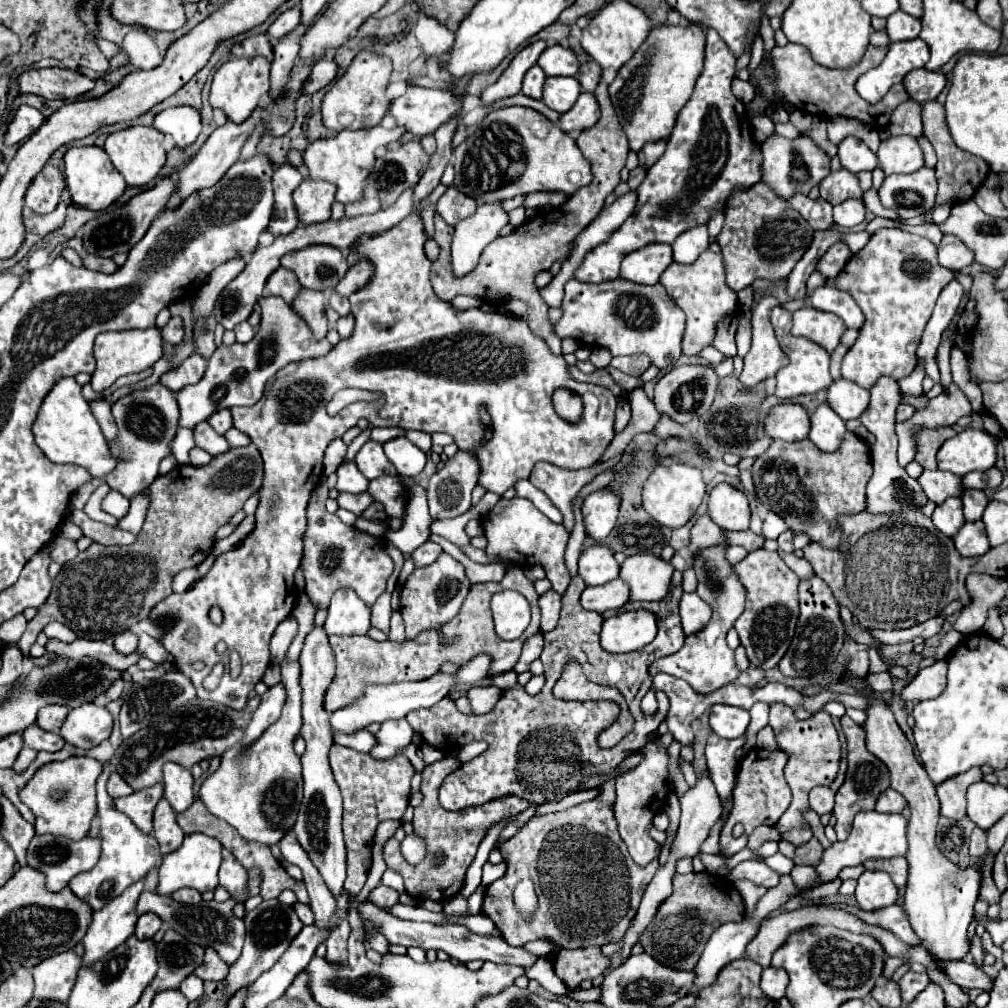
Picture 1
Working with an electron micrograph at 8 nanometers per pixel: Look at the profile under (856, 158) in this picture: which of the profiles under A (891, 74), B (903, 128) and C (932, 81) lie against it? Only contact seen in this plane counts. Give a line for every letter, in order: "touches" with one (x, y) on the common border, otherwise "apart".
A: apart
B: apart
C: apart

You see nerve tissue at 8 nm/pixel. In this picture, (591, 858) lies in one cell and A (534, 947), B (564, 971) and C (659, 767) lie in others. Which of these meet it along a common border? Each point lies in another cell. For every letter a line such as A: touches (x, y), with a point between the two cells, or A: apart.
A: touches (541, 940)
B: touches (579, 948)
C: touches (621, 837)

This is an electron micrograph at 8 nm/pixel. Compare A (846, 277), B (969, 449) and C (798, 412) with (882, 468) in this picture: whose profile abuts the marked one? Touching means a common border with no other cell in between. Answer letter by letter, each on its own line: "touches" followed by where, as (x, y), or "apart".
A: touches (882, 376)
B: apart
C: apart

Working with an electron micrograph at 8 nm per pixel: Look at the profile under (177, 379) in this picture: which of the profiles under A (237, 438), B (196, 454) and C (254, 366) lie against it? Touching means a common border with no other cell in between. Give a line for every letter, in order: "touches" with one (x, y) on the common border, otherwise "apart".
A: apart
B: apart
C: touches (196, 382)

